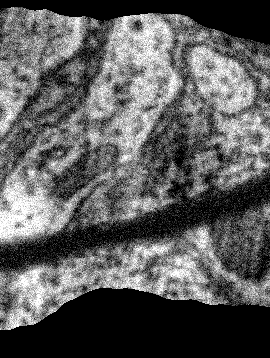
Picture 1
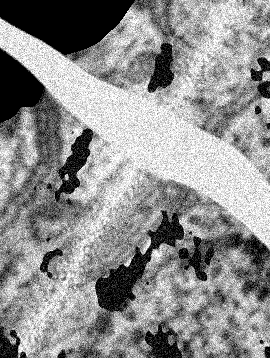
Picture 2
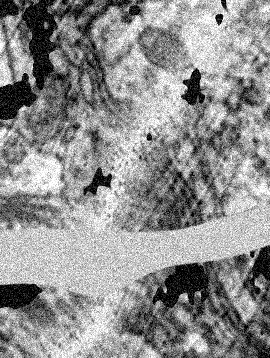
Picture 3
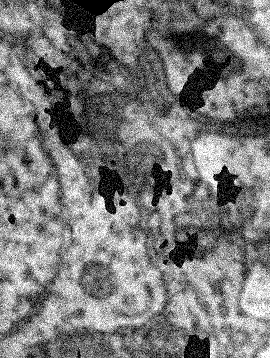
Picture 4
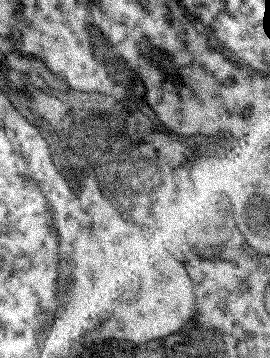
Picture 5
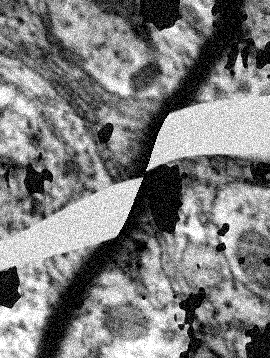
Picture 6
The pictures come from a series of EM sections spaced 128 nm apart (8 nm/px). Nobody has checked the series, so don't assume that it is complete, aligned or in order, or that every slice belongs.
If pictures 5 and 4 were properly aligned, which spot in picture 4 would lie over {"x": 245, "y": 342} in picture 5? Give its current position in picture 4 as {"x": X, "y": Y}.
{"x": 220, "y": 347}

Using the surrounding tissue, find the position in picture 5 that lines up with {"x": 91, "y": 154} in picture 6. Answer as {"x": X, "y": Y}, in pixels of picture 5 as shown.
{"x": 46, "y": 160}

